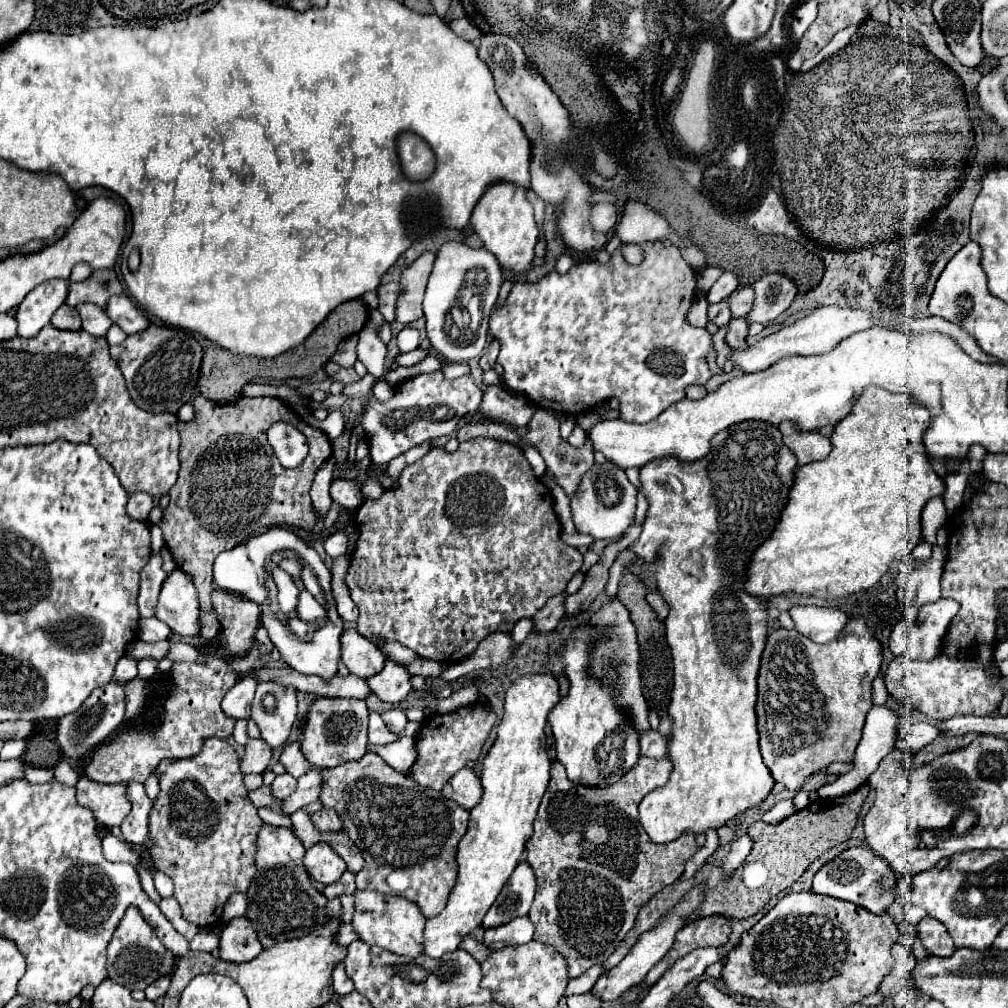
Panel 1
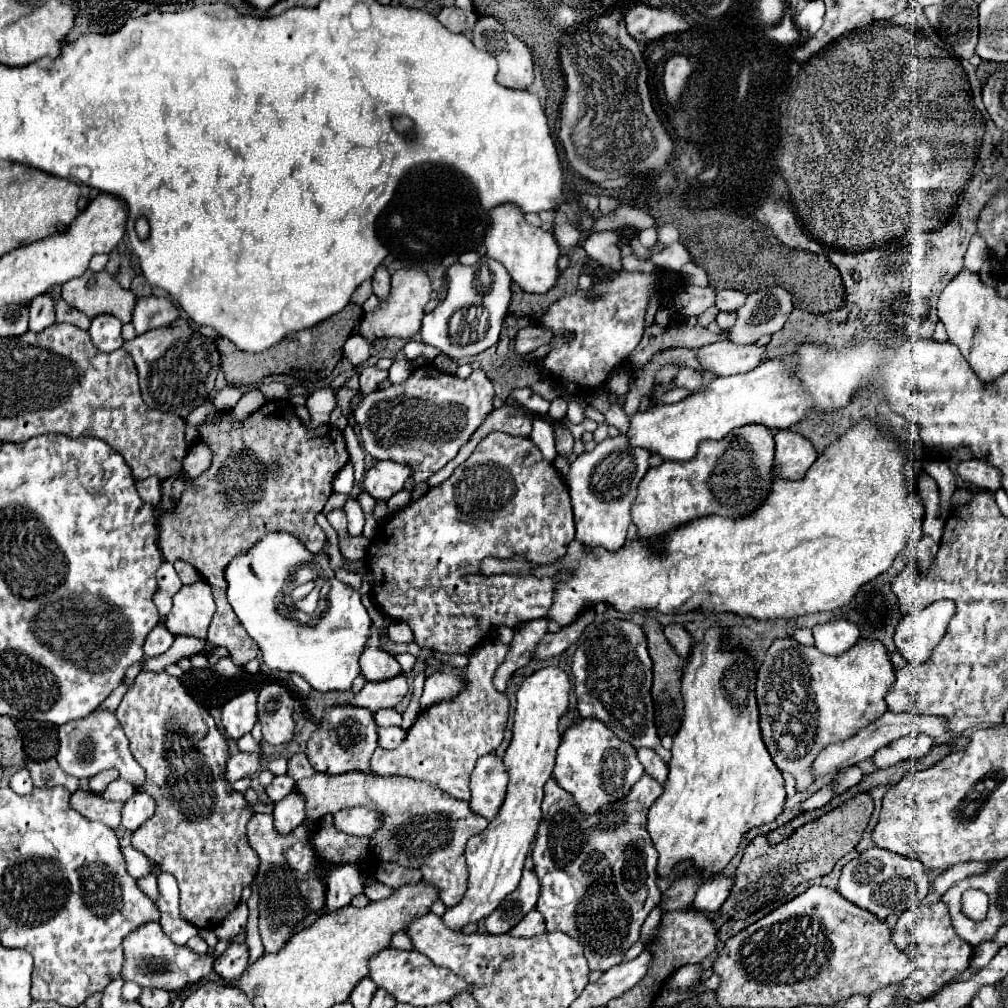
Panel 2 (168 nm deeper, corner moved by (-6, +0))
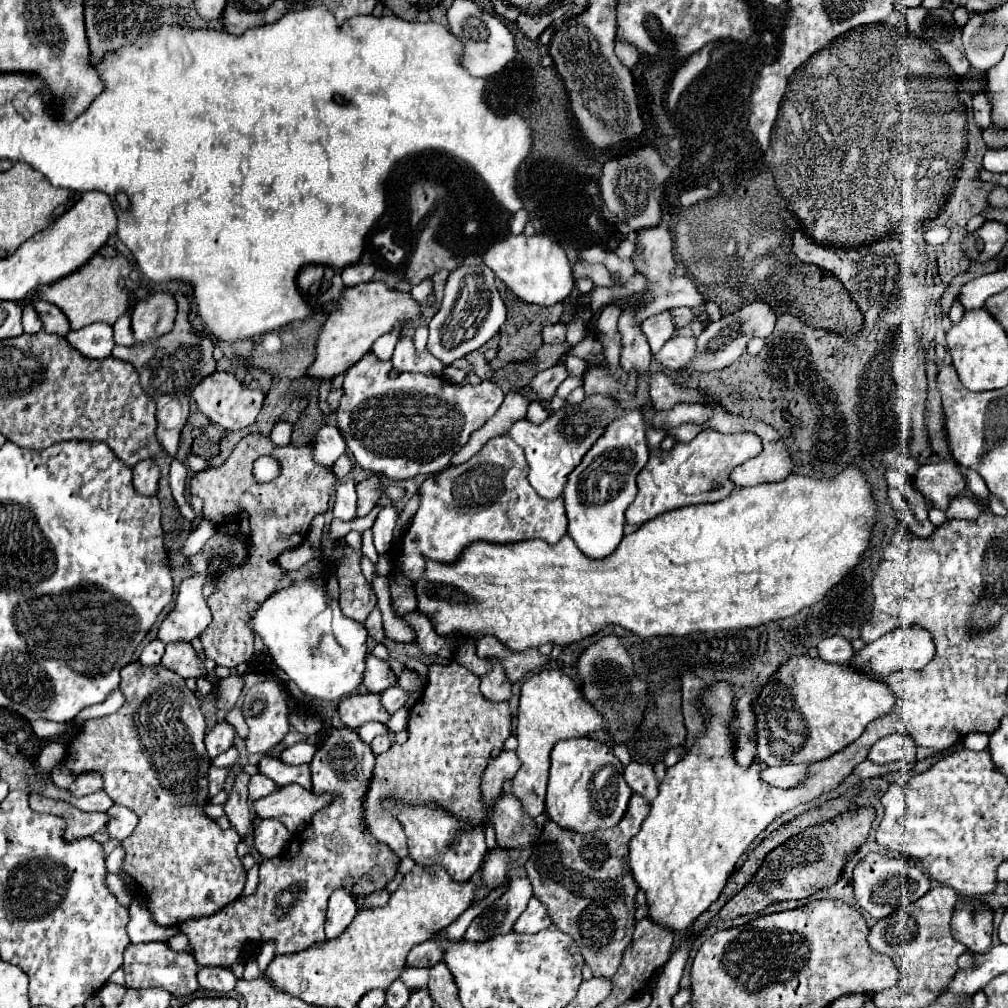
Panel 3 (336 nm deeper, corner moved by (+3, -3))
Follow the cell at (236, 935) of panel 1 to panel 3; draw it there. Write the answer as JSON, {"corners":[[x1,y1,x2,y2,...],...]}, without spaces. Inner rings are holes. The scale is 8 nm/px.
{"corners":[[204,969,198,971,198,985,204,991,216,991,216,993,228,993,236,985,236,977,230,969]]}

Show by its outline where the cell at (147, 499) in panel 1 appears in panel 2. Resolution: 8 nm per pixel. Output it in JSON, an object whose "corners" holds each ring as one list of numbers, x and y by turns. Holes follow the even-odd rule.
{"corners":[[147,478,147,480,141,480,137,482,137,492,141,496,141,500,145,504,151,504,151,506,157,506,159,504,159,498,161,498,161,492,159,492,159,480,157,478]]}

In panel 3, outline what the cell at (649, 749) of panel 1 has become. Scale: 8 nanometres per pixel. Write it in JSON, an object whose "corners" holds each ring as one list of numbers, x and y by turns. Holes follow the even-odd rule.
{"corners":[[630,763,628,769,624,769,624,779,628,787,642,795,646,801,652,801,658,795,658,781,654,777,654,769,650,765,640,765,640,763]]}

